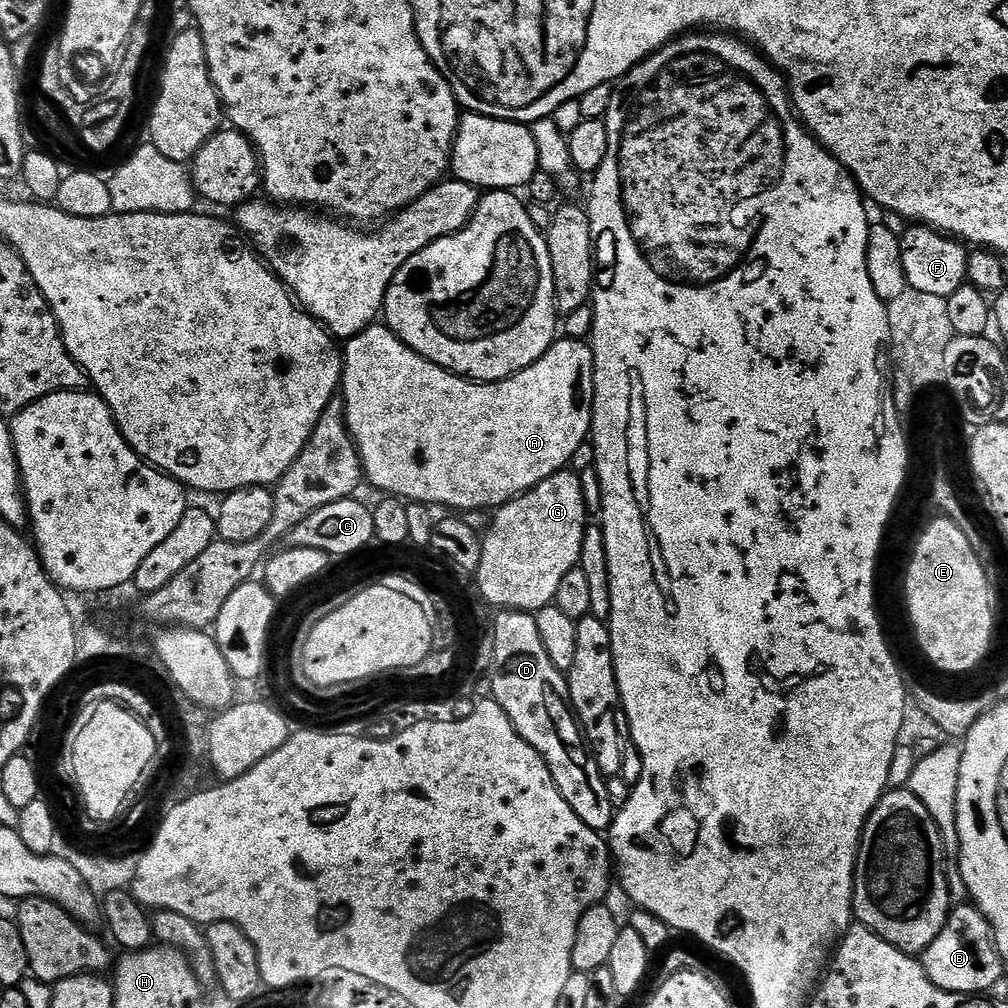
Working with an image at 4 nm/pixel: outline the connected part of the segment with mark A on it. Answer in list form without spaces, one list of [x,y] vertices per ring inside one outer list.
[[[383,323],[371,324],[363,328],[357,336],[343,345],[344,375],[342,377],[342,399],[344,401],[344,419],[348,422],[348,433],[356,441],[356,449],[360,451],[360,462],[364,465],[364,475],[367,483],[381,488],[381,493],[408,502],[426,504],[448,508],[444,510],[459,510],[461,513],[469,512],[475,508],[481,510],[495,510],[509,504],[516,496],[530,491],[538,482],[550,478],[555,472],[565,471],[570,465],[574,450],[578,449],[584,441],[589,439],[592,430],[592,403],[594,402],[594,354],[591,343],[583,340],[557,339],[538,362],[531,364],[526,370],[516,372],[504,380],[495,382],[473,382],[456,376],[445,368],[440,368],[434,362],[422,358],[410,346],[406,346]]]

